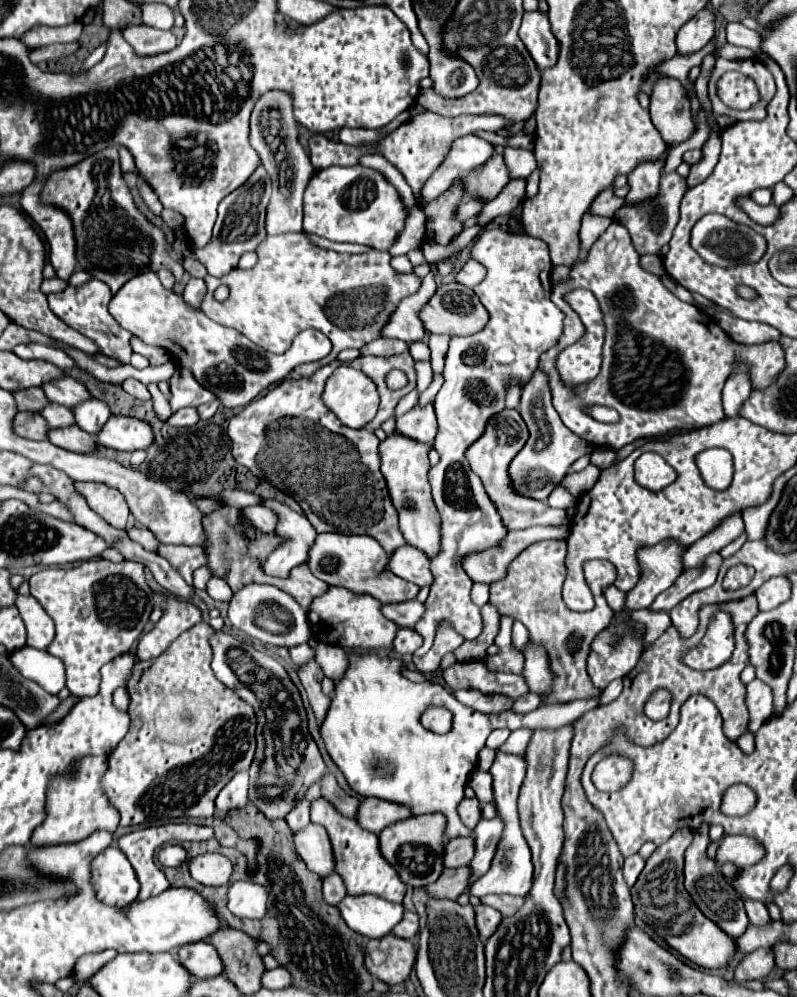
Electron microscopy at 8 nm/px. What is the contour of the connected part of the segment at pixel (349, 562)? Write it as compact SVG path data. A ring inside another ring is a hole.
M321 533L315 545L309 549L309 569L315 577L323 579L327 585L343 585L355 593L369 593L381 603L403 603L417 597L419 587L409 583L387 569L389 555L385 549L369 535L341 535L341 533Z

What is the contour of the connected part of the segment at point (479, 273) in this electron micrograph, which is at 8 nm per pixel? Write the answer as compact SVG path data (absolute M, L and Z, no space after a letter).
M467 261L465 267L457 273L457 281L463 283L465 287L475 287L485 279L485 267L481 267L481 263L477 261Z

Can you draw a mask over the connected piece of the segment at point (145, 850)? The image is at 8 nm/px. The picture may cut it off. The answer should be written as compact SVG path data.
M167 823L159 826L150 826L144 829L127 833L119 839L119 849L127 855L127 859L131 861L137 879L141 883L141 891L139 891L139 899L149 899L159 895L161 891L167 891L171 887L171 883L167 881L165 873L155 865L153 861L153 853L159 845L165 845L169 841L207 841L213 837L213 827L207 825L196 825L193 823Z

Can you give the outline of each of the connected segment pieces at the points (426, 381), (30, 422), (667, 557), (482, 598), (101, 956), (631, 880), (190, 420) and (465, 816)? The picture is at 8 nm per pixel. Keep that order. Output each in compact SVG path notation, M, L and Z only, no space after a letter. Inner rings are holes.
M415 363L415 369L417 369L417 391L423 393L433 381L431 365L429 363Z
M21 411L15 417L15 431L21 437L27 437L27 439L33 439L33 441L47 441L49 427L47 427L45 419L41 419L41 415Z
M661 541L659 545L645 547L637 559L641 565L641 579L627 593L627 609L647 609L659 593L663 593L683 571L681 555L685 549L673 541Z
M475 583L473 589L471 589L471 597L473 597L473 603L475 603L475 605L483 607L483 605L487 603L487 599L489 599L489 585L485 585L485 583Z
M103 951L103 953L95 953L95 955L85 955L77 961L77 967L75 967L75 977L79 981L85 981L89 975L95 975L103 965L107 965L115 955L111 951Z
M627 857L625 859L625 865L623 865L623 875L625 875L625 881L627 881L627 885L629 887L633 887L635 885L635 881L637 881L637 877L639 877L639 873L643 871L643 867L645 867L645 859L641 859L641 857Z
M185 407L181 411L175 411L169 417L169 425L173 425L173 427L191 427L197 421L199 421L199 415L197 415L197 409L193 409L193 407Z
M475 797L473 799L463 799L461 805L459 805L459 815L461 815L463 823L473 831L473 827L481 819L481 803Z

